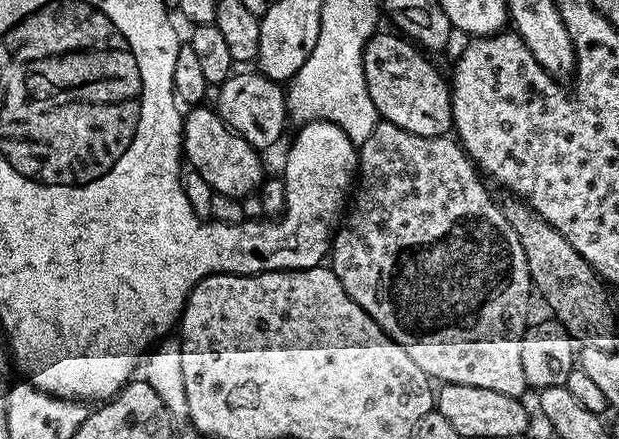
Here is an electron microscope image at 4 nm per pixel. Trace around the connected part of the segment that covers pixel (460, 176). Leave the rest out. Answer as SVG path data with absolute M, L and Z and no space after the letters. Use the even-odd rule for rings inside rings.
M379 120L372 135L368 135L366 142L358 149L358 172L356 188L352 193L352 204L334 234L332 252L329 254L328 261L350 298L393 341L400 343L400 347L404 347L404 351L415 361L416 367L420 367L420 371L424 371L431 380L443 384L487 388L490 391L520 399L528 391L528 383L524 379L521 366L520 343L523 341L529 322L530 293L532 297L530 272L520 239L516 239L516 231L512 231L508 219L502 214L496 201L494 205L489 191L482 186L481 180L483 181L483 178L474 162L467 157L466 150L453 136L421 137L396 127L391 121Z

